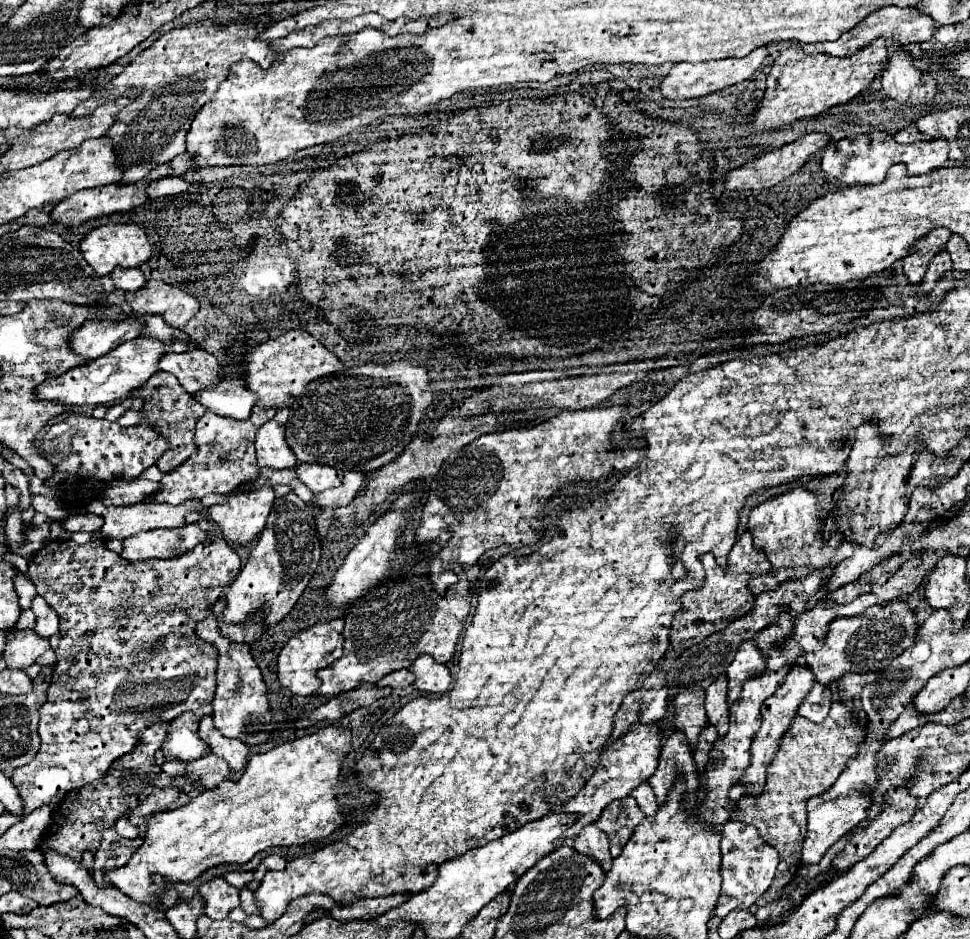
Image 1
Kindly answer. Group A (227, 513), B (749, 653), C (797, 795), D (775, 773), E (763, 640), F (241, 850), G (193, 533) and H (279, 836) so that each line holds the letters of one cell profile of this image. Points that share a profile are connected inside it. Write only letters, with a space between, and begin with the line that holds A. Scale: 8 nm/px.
A
B
C D
E
F H
G

